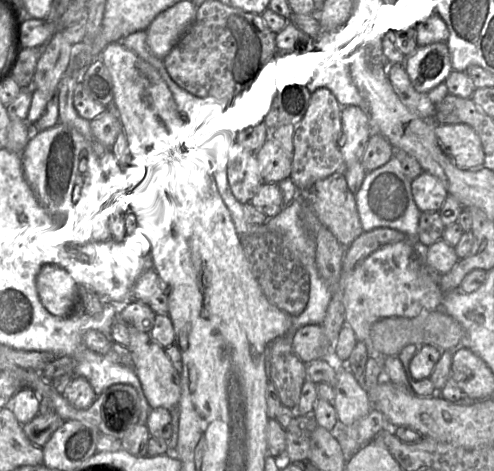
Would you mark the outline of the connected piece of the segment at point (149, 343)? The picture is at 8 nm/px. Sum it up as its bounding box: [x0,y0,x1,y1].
[127,325,180,410]

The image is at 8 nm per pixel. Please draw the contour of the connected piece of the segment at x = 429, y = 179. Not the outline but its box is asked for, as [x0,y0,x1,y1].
[411,170,448,212]

